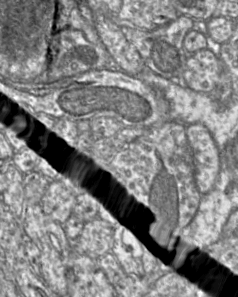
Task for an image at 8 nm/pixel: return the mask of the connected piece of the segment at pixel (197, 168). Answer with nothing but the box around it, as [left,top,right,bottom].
[186,124,220,195]

